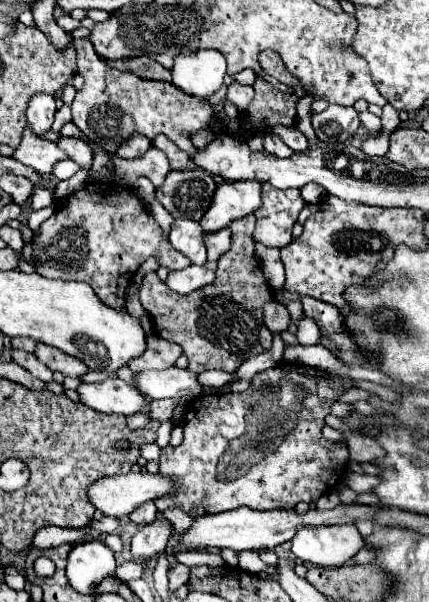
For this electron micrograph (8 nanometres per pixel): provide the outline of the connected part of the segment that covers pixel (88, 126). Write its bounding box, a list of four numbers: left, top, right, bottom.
[73,38,213,156]

